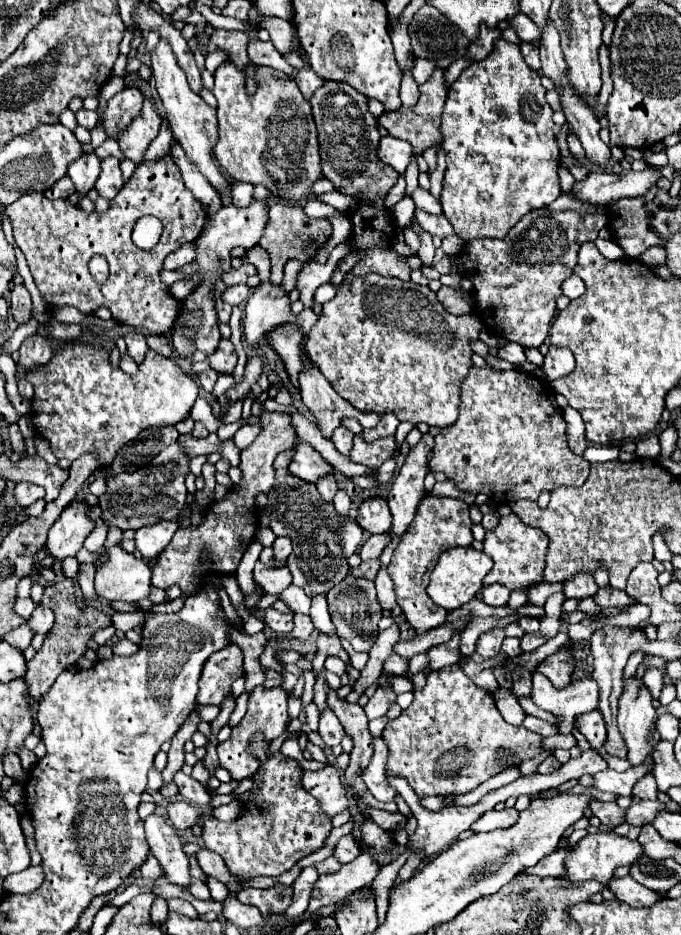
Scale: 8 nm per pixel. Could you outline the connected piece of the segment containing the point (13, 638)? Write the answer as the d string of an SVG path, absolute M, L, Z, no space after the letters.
M25 623L25 625L21 625L21 627L17 627L17 629L13 629L13 631L9 631L3 639L9 643L9 645L13 645L15 649L19 649L19 651L23 651L23 649L27 649L29 645L31 645L31 639L33 639L33 631L29 629L29 625Z

